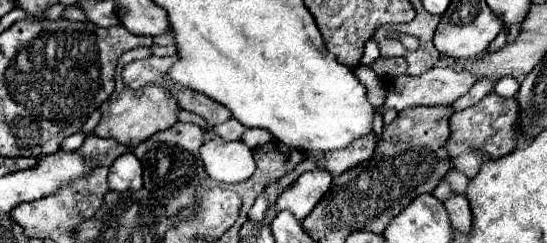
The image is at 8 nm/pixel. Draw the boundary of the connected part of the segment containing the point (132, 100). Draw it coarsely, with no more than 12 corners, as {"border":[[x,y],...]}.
{"border":[[151,49],[118,59],[115,90],[95,135],[137,145],[177,123],[181,111],[159,85],[125,89],[121,72]]}

